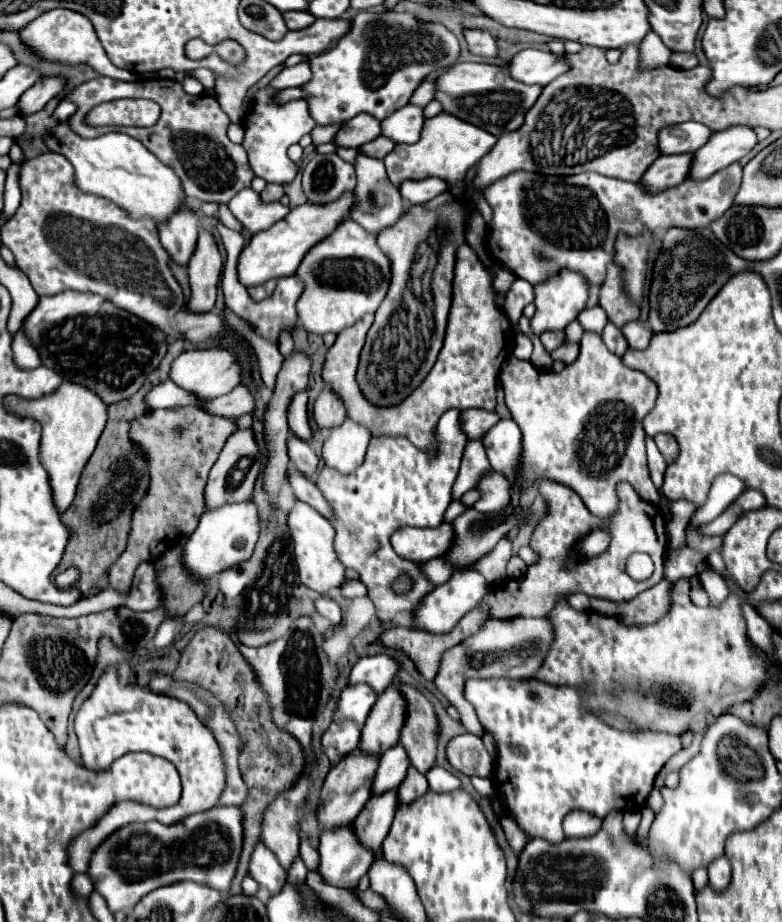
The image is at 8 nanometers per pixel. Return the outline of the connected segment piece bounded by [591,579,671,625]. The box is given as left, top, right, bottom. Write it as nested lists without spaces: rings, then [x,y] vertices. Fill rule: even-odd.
[[[663,579],[655,587],[639,593],[635,599],[621,605],[603,599],[591,599],[591,609],[601,615],[623,619],[623,623],[627,625],[655,623],[655,619],[661,619],[661,615],[669,609],[669,587],[671,583]]]

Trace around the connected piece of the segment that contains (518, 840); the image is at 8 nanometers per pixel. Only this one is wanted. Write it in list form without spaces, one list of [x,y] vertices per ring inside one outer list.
[[[501,817],[501,827],[505,831],[505,837],[507,837],[507,843],[511,845],[511,849],[515,853],[519,853],[527,843],[527,835],[517,827],[517,823],[511,817]]]

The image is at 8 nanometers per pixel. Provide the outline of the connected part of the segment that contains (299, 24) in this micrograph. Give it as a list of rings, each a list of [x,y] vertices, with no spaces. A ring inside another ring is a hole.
[[[287,11],[287,13],[283,13],[283,19],[291,31],[305,29],[315,21],[315,17],[309,11]]]

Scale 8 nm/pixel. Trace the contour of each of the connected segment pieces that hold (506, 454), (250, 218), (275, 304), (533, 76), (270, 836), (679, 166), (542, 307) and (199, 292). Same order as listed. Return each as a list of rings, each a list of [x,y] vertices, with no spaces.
[[[501,419],[483,435],[483,445],[489,457],[489,463],[495,471],[507,473],[513,485],[513,505],[519,503],[520,489],[515,485],[515,471],[521,451],[521,431],[513,419]]]
[[[253,189],[239,191],[239,195],[235,195],[227,205],[249,233],[263,231],[289,213],[289,207],[281,203],[259,203],[259,195]]]
[[[219,223],[219,233],[221,233],[221,239],[223,239],[223,245],[227,249],[227,261],[225,261],[225,269],[223,269],[223,281],[221,281],[221,287],[223,287],[223,293],[225,293],[225,305],[235,313],[239,315],[241,319],[245,319],[247,323],[251,323],[259,335],[267,341],[279,341],[281,333],[287,331],[287,333],[293,333],[295,327],[297,327],[297,313],[295,313],[295,303],[303,291],[303,283],[299,283],[299,279],[295,279],[293,275],[291,277],[283,277],[277,281],[277,289],[273,291],[271,297],[267,297],[265,301],[253,301],[251,295],[247,293],[247,287],[243,287],[235,275],[235,267],[237,267],[237,257],[245,245],[243,241],[243,235],[237,233],[237,231],[231,231],[231,229],[225,229],[221,223]]]
[[[523,49],[509,63],[511,77],[525,85],[545,87],[563,71],[567,71],[567,63],[561,63],[561,59],[551,51],[545,53],[539,49]]]
[[[301,775],[295,785],[281,791],[263,811],[261,839],[277,855],[279,863],[289,869],[291,861],[299,855],[299,817],[297,805],[305,801],[309,791],[307,775]]]
[[[661,155],[641,177],[641,187],[649,195],[657,195],[669,187],[683,183],[689,175],[689,163],[693,155]]]
[[[561,269],[557,275],[549,277],[543,283],[533,285],[535,289],[535,315],[531,319],[531,327],[533,331],[539,335],[543,331],[561,331],[565,329],[573,319],[577,319],[577,315],[585,309],[587,299],[589,299],[589,281],[579,275],[577,271],[569,271],[569,269]]]
[[[207,231],[199,233],[199,243],[187,269],[191,283],[191,299],[187,301],[187,311],[191,313],[211,311],[215,307],[217,281],[223,269],[223,261],[213,241],[213,235],[209,235]]]

